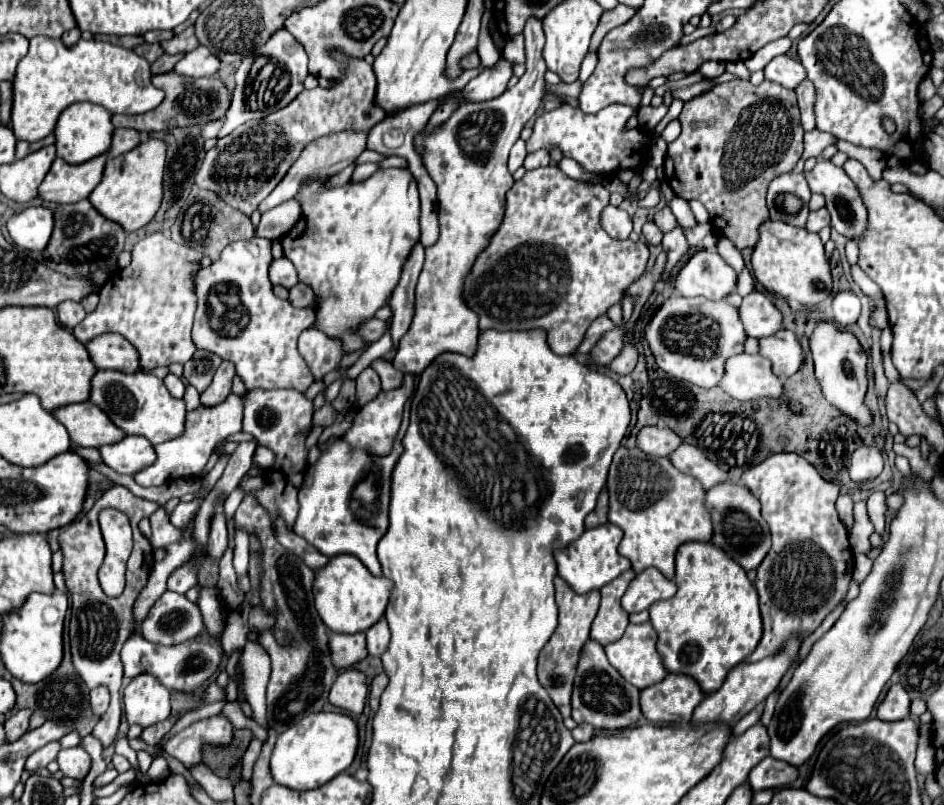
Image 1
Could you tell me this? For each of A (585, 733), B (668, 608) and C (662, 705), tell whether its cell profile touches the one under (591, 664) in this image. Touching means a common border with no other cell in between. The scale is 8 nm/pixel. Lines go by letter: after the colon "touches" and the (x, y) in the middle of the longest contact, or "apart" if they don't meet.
A: touches (588, 724)
B: apart
C: touches (639, 705)

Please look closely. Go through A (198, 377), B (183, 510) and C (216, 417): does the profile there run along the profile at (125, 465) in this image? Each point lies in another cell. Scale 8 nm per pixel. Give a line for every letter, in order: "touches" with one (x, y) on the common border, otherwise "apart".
A: apart
B: apart
C: touches (150, 463)

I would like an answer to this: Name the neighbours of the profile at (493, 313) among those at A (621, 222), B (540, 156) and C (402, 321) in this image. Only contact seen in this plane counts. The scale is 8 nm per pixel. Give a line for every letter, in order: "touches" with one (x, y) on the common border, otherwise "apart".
A: touches (606, 230)
B: touches (538, 167)
C: apart

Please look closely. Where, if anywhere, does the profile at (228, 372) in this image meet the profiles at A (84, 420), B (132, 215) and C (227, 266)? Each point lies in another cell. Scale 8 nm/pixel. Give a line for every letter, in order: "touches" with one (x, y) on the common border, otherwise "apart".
A: apart
B: apart
C: touches (231, 363)

